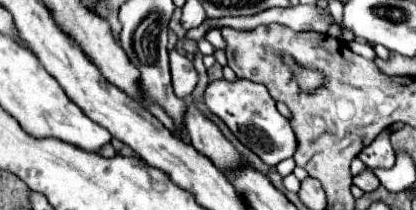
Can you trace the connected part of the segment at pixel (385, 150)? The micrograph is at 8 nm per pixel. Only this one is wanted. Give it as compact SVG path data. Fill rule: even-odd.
M390 128L382 130L370 146L366 146L360 154L360 160L368 168L392 168L394 166L394 148L390 144Z

